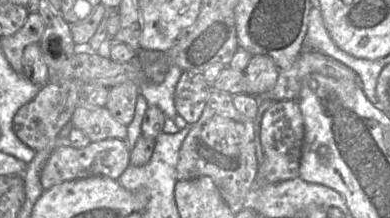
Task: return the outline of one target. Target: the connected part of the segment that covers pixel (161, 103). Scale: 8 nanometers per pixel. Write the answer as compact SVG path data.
M172 66L161 83L141 82L138 85L139 95L145 98L149 107L155 105L164 112L167 118L175 118L177 112L174 105L174 92L181 73L181 69Z

